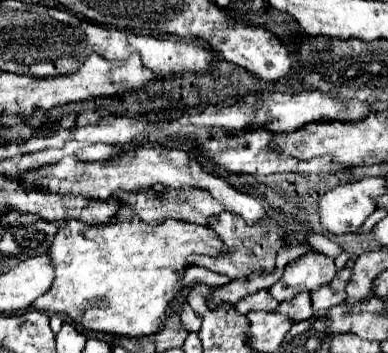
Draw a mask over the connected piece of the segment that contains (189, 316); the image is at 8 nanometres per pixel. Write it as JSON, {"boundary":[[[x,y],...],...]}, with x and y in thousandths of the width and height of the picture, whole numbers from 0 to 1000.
{"boundary":[[[479,856],[461,887],[472,926],[487,941],[510,943],[518,929],[518,901],[497,881],[492,867]]]}

